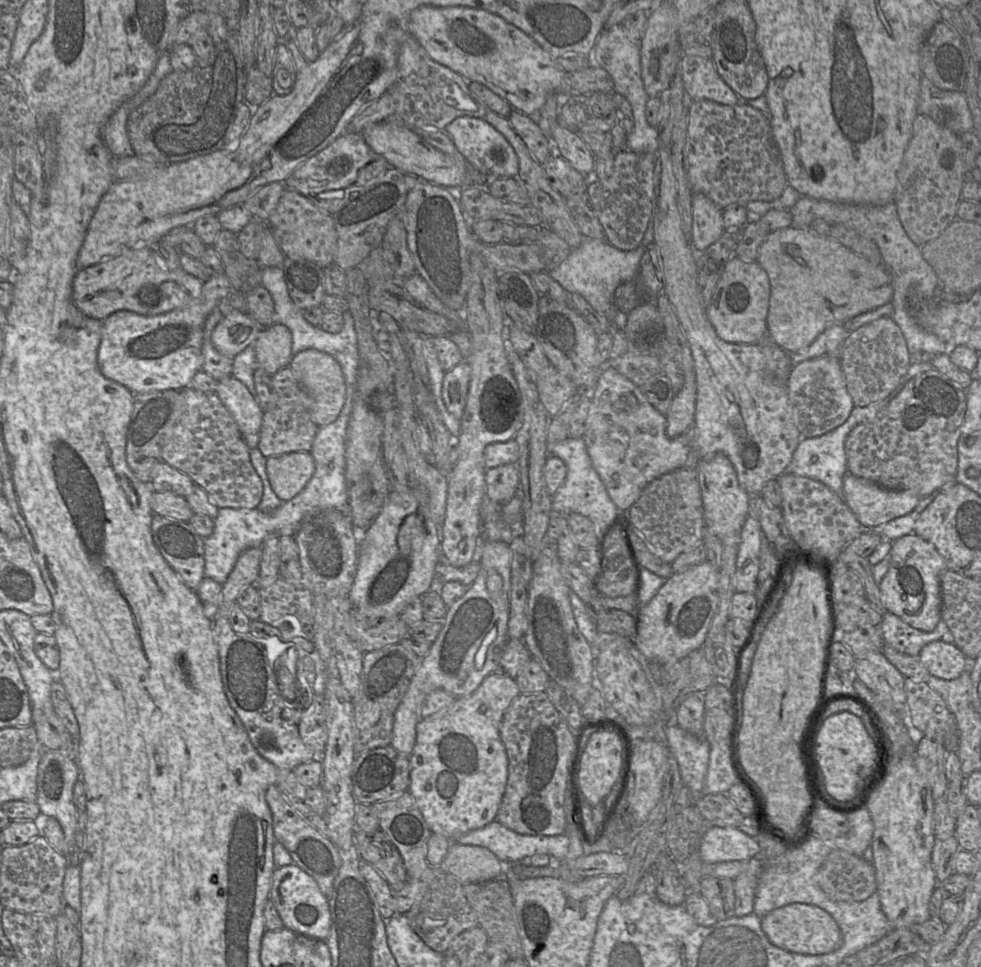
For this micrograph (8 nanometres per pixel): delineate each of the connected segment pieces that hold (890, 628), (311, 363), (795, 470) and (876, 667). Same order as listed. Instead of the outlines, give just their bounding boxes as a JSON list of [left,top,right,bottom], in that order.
[[879,612,955,656],[289,349,346,427],[784,391,897,503],[854,651,924,744]]

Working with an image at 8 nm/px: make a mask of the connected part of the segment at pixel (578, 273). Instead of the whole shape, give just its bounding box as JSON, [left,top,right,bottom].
[549,237,644,330]

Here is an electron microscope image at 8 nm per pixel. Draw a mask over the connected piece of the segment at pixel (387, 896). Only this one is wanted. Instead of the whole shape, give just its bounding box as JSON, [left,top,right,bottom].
[359,860,396,919]

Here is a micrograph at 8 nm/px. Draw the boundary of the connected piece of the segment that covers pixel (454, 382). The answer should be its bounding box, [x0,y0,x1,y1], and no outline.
[442,361,471,420]

